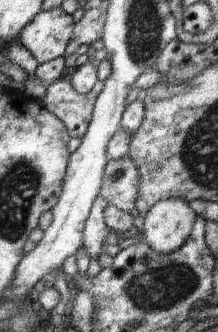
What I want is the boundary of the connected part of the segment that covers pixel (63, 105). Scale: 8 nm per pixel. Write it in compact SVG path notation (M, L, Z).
M63 78L49 86L43 106L65 126L71 138L81 140L89 128L93 106L101 90L103 82L95 82L95 86L87 92L87 96L79 96L73 92L67 78Z

